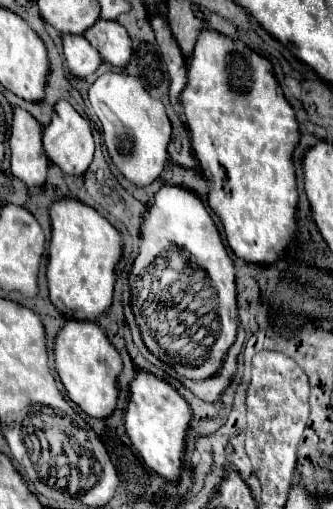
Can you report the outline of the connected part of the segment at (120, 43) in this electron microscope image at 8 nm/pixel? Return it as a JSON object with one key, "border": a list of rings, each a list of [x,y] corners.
{"border":[[[99,18],[91,28],[83,32],[83,36],[101,54],[105,62],[119,68],[123,68],[129,62],[131,40],[119,22]]]}

